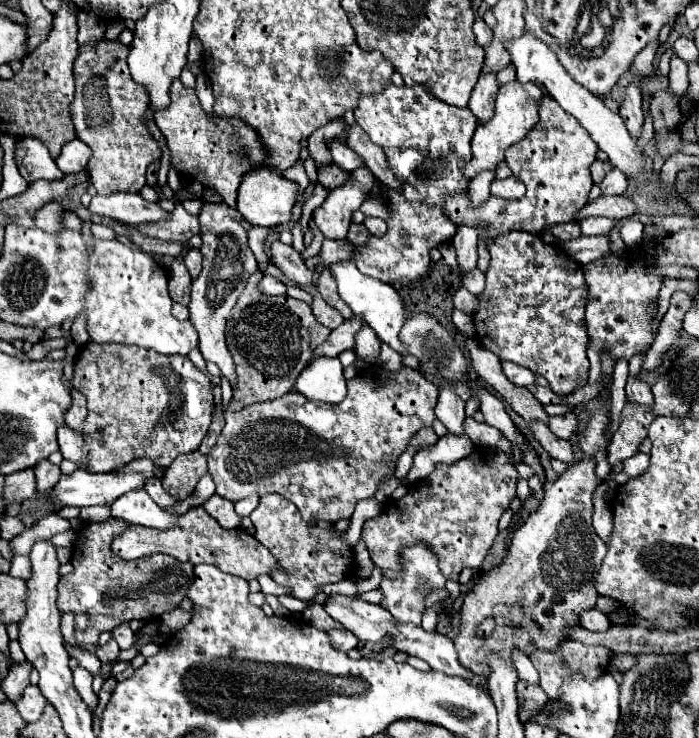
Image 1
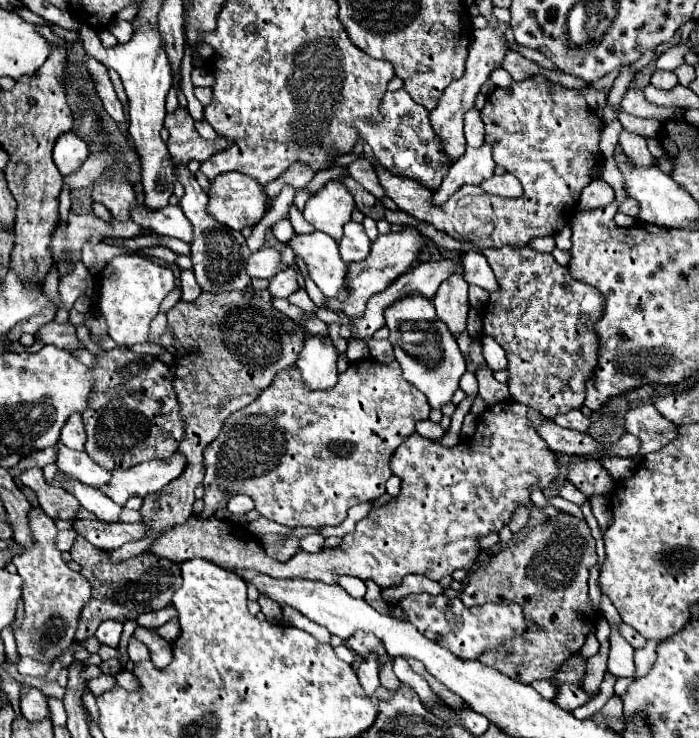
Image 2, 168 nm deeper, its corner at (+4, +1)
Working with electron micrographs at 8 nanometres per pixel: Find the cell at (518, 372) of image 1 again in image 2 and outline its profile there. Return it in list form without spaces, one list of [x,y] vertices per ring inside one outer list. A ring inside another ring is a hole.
[[[483,335],[481,345],[483,345],[483,357],[485,357],[487,365],[489,365],[493,371],[503,371],[503,369],[507,369],[507,357],[505,357],[503,349],[497,345],[497,341],[495,341],[493,337]]]

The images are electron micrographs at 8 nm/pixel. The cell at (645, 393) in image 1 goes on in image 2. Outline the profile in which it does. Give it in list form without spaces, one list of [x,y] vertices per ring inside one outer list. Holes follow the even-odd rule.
[[[651,403],[629,409],[625,415],[625,429],[643,441],[641,455],[659,449],[675,435],[675,425],[667,421]]]

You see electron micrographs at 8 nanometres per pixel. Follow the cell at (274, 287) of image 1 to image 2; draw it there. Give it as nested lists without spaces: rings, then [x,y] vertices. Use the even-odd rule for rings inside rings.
[[[287,269],[285,273],[279,273],[271,279],[269,291],[273,297],[289,297],[293,291],[297,291],[297,277],[293,269]]]

